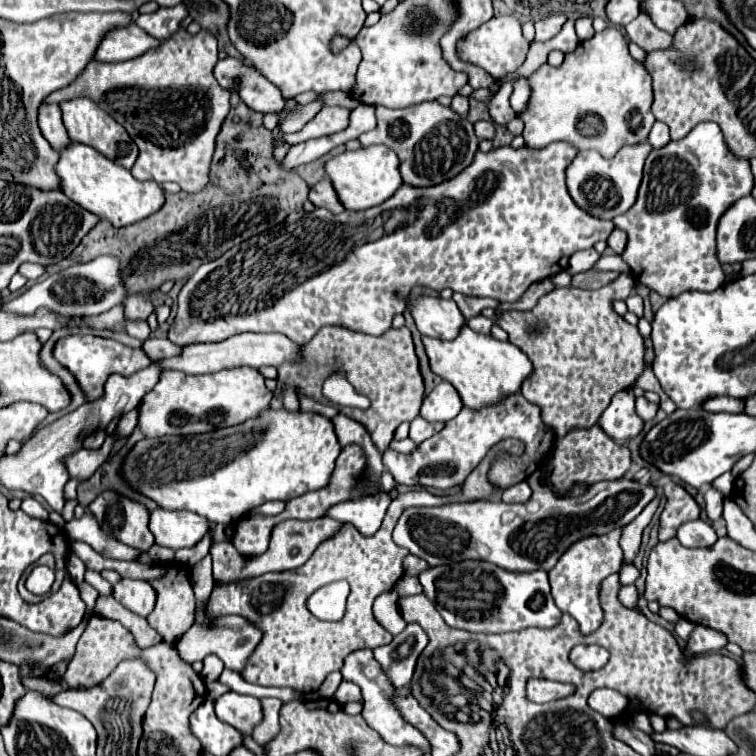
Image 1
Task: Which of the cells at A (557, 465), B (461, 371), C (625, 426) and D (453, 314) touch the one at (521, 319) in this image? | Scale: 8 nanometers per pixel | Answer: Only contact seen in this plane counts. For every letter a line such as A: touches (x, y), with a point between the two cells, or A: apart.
A: touches (576, 427)
B: touches (529, 360)
C: touches (610, 400)
D: apart

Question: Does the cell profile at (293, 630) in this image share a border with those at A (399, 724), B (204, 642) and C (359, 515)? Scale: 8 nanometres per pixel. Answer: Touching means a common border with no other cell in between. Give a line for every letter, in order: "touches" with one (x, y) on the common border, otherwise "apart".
A: touches (352, 652)
B: touches (249, 620)
C: touches (375, 531)

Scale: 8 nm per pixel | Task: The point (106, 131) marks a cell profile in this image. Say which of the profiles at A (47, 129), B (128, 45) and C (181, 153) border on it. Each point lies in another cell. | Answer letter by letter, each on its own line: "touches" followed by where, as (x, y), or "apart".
A: touches (63, 124)
B: apart
C: touches (113, 118)

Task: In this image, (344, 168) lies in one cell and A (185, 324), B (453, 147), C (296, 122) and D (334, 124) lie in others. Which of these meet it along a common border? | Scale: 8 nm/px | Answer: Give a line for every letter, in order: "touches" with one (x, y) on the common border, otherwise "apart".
A: touches (377, 205)
B: touches (395, 154)
C: apart
D: apart

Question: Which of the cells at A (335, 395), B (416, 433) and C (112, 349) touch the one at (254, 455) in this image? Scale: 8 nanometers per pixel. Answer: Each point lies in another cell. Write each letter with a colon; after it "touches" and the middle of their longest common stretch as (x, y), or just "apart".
A: apart
B: apart
C: apart

